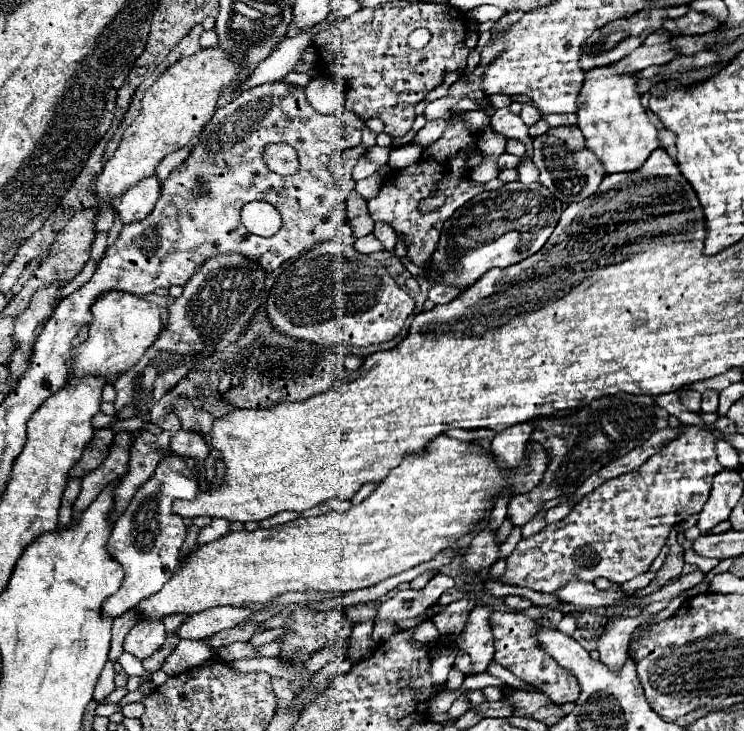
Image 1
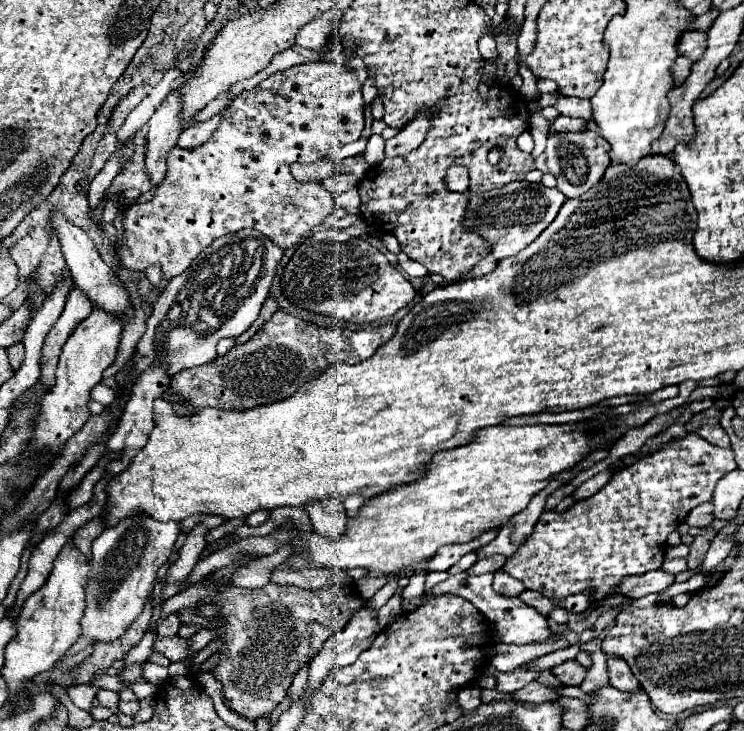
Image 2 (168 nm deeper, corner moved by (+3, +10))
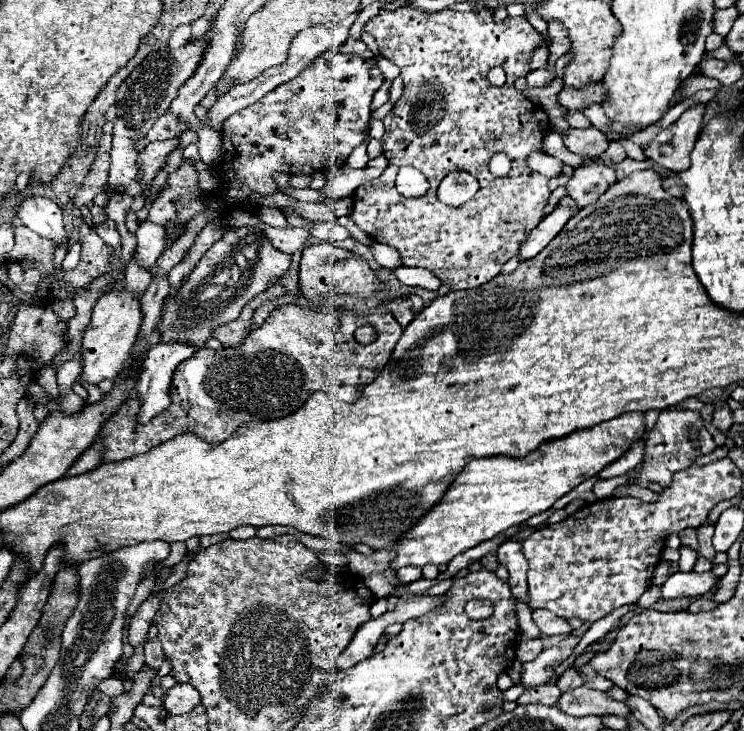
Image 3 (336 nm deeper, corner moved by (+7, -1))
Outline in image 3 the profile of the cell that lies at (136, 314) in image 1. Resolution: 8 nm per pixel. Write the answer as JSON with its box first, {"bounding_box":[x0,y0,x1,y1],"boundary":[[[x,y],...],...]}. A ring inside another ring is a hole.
{"bounding_box":[18,195,66,245],"boundary":[[[28,195],[18,205],[18,219],[22,221],[22,225],[42,237],[54,239],[58,245],[66,243],[66,229],[62,217],[62,209],[52,199],[40,195]]]}

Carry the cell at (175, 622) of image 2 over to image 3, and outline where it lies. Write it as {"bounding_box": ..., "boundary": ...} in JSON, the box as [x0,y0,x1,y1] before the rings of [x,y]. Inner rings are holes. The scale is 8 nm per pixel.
{"bounding_box":[144,639,164,671],"boundary":[[[154,639],[154,641],[148,641],[144,645],[144,657],[146,657],[146,665],[154,671],[160,671],[162,663],[164,663],[164,653],[162,653],[162,647],[160,647],[160,641]]]}

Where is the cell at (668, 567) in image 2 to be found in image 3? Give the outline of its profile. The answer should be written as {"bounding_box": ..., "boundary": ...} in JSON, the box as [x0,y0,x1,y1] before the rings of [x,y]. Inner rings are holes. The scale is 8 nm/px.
{"bounding_box":[680,549,696,571],"boundary":[[[690,549],[690,551],[680,551],[680,571],[692,571],[694,569],[694,563],[696,563],[696,551]]]}

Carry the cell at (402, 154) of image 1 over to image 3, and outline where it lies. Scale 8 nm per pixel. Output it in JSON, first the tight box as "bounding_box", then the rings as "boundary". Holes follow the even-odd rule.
{"bounding_box":[322,155,388,203],"boundary":[[[380,155],[376,159],[370,159],[366,163],[366,167],[362,167],[362,169],[342,167],[342,169],[338,169],[334,173],[328,173],[328,183],[322,189],[324,203],[334,203],[338,199],[352,197],[352,193],[360,185],[372,181],[374,177],[380,177],[386,167],[388,167],[388,161],[384,161],[384,155]]]}

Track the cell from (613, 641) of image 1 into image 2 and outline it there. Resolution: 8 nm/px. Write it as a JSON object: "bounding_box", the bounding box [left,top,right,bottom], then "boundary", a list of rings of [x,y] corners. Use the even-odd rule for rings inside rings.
{"bounding_box":[606,656,640,690],"boundary":[[[606,656],[606,664],[608,664],[608,676],[610,676],[610,684],[614,688],[620,688],[620,690],[636,690],[640,688],[638,680],[632,676],[628,664],[624,664],[622,658],[618,656]]]}

